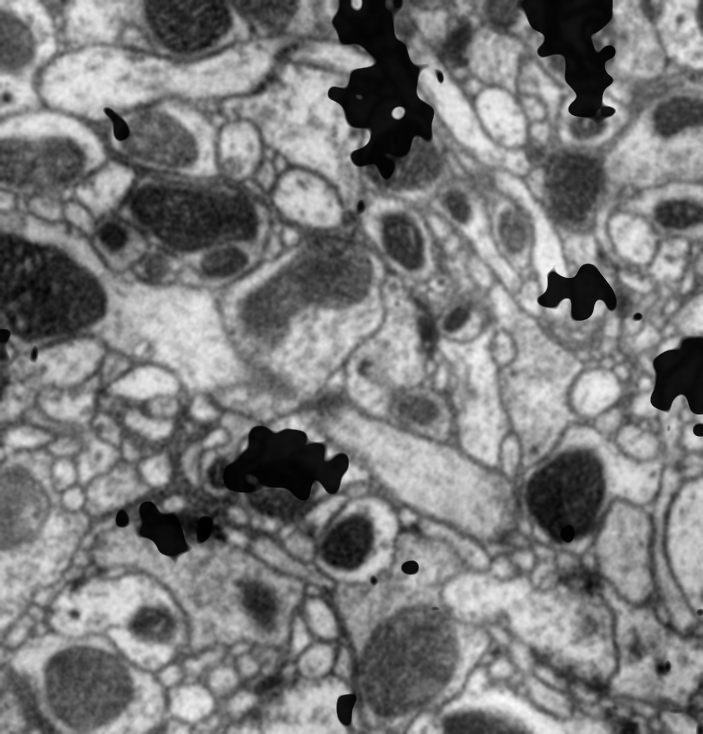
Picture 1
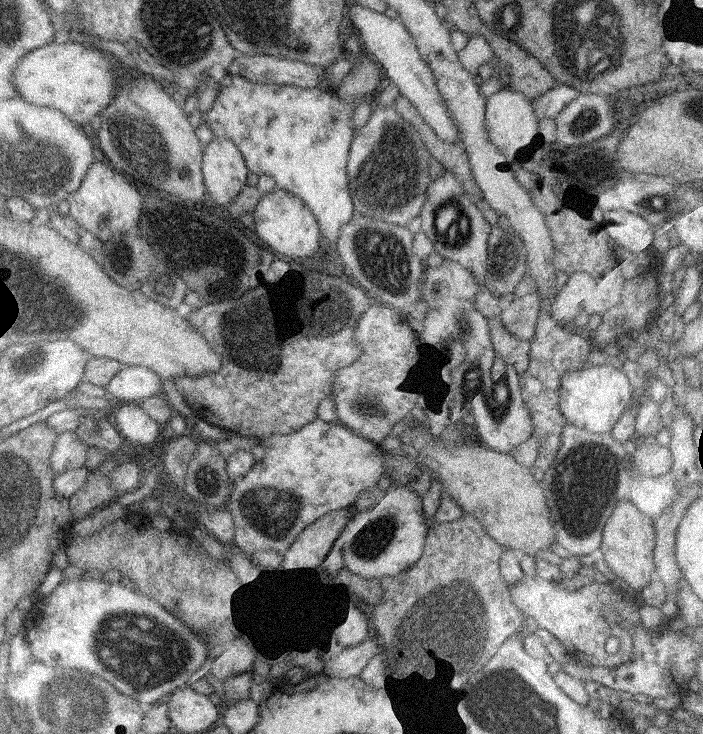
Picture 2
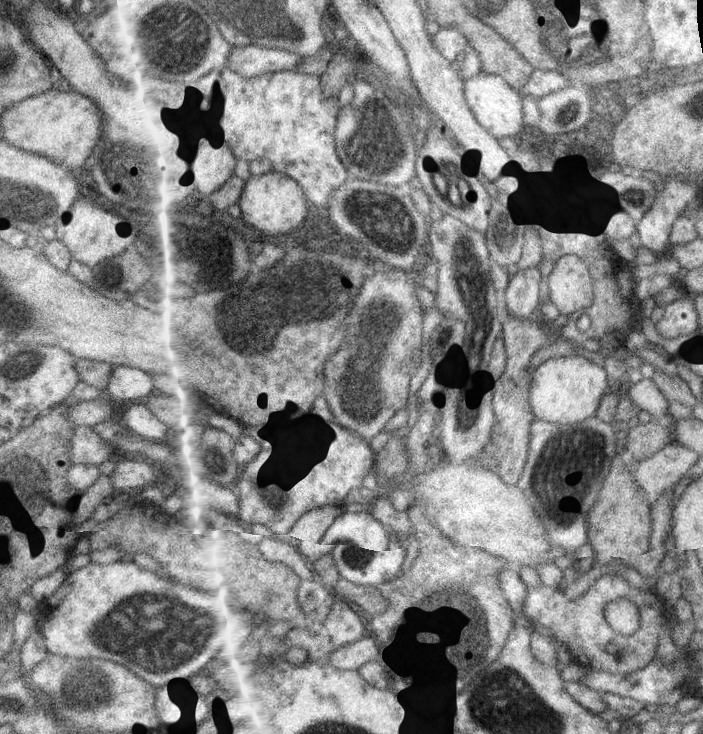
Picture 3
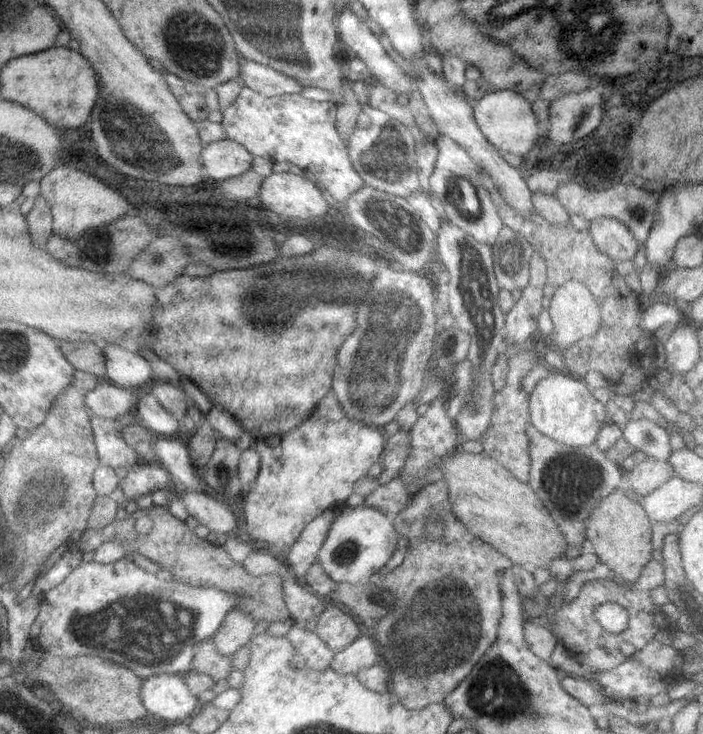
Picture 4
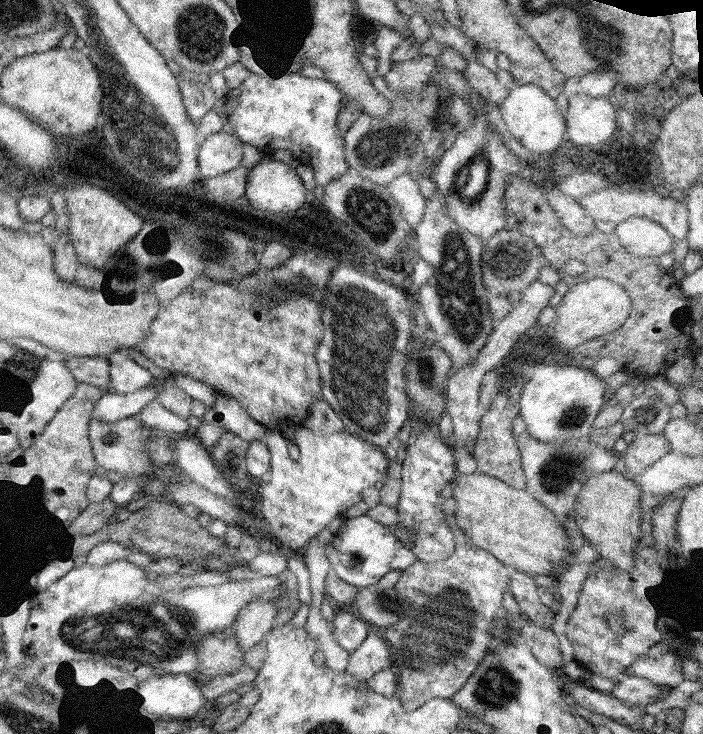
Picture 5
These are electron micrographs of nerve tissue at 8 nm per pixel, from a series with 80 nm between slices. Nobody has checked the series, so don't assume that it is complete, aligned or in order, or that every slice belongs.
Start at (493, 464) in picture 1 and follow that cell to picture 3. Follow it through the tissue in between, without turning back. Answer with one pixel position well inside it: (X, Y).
(465, 287)

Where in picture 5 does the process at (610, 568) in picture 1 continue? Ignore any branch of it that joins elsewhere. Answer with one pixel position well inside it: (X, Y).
(609, 513)

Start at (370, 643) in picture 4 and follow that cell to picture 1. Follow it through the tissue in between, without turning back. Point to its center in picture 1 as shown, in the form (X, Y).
(317, 661)

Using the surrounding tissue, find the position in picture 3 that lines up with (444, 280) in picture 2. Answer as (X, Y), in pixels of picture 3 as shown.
(452, 241)

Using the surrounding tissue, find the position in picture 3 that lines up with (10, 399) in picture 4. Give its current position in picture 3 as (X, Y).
(2, 406)

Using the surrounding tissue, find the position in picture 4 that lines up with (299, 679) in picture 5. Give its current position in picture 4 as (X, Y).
(284, 680)

